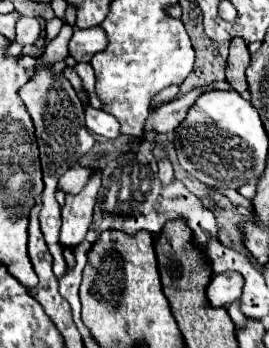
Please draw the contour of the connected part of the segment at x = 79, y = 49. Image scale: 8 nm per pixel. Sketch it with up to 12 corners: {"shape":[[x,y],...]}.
{"shape":[[100,26],[74,28],[68,50],[76,62],[90,62],[108,46]]}

